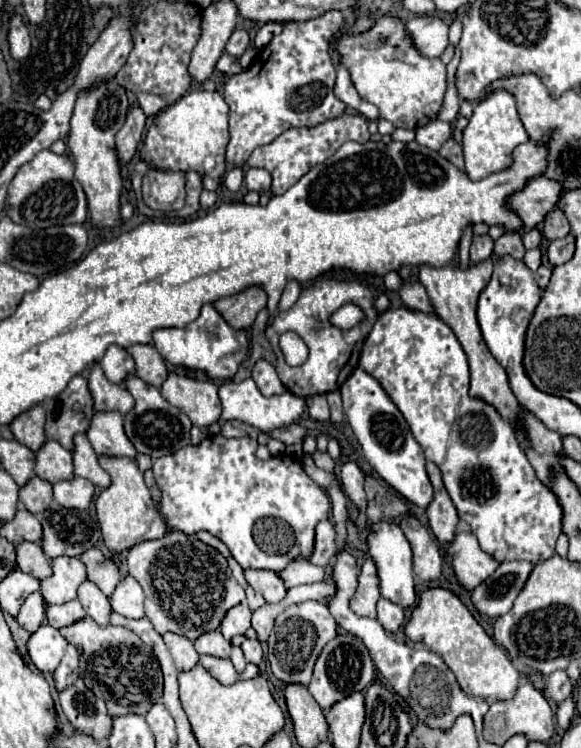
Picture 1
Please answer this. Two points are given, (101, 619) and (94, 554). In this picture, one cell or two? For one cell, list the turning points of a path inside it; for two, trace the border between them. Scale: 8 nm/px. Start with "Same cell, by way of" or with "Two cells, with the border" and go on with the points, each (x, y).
Two cells, with the border (87, 580), (95, 583), (98, 589), (109, 598)

